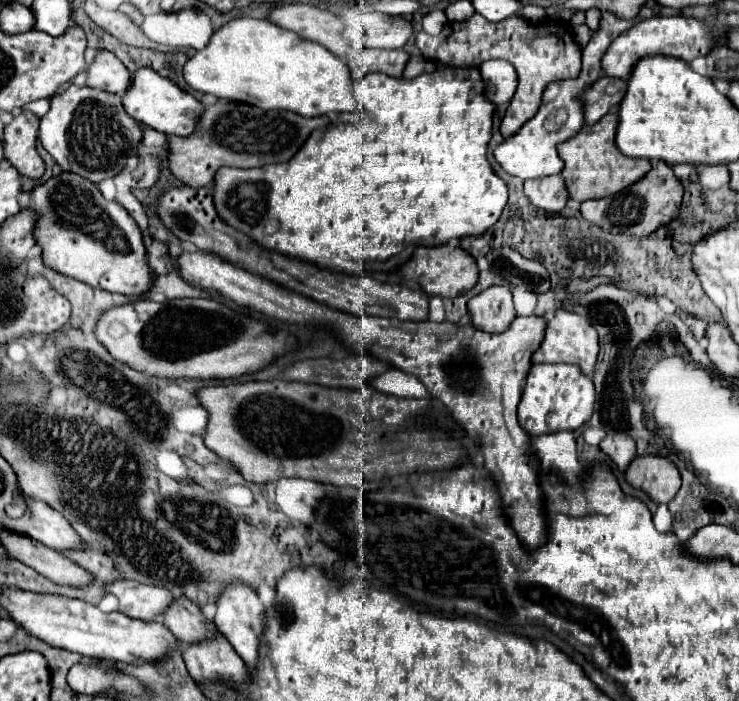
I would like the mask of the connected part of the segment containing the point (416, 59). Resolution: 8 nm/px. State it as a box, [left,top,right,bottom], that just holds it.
[402,56,436,78]

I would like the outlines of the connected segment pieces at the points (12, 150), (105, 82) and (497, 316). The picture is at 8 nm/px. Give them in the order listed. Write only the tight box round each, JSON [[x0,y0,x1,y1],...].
[[4,112,44,178],[86,48,130,94],[468,286,516,332]]

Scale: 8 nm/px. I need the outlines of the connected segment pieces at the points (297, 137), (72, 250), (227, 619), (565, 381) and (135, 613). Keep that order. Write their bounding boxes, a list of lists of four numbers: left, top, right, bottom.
[[166,100,328,188],[28,172,152,294],[214,584,266,670],[518,364,594,436],[106,580,176,620]]

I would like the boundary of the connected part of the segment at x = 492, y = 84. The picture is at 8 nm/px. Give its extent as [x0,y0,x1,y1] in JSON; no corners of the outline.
[480,60,516,106]

